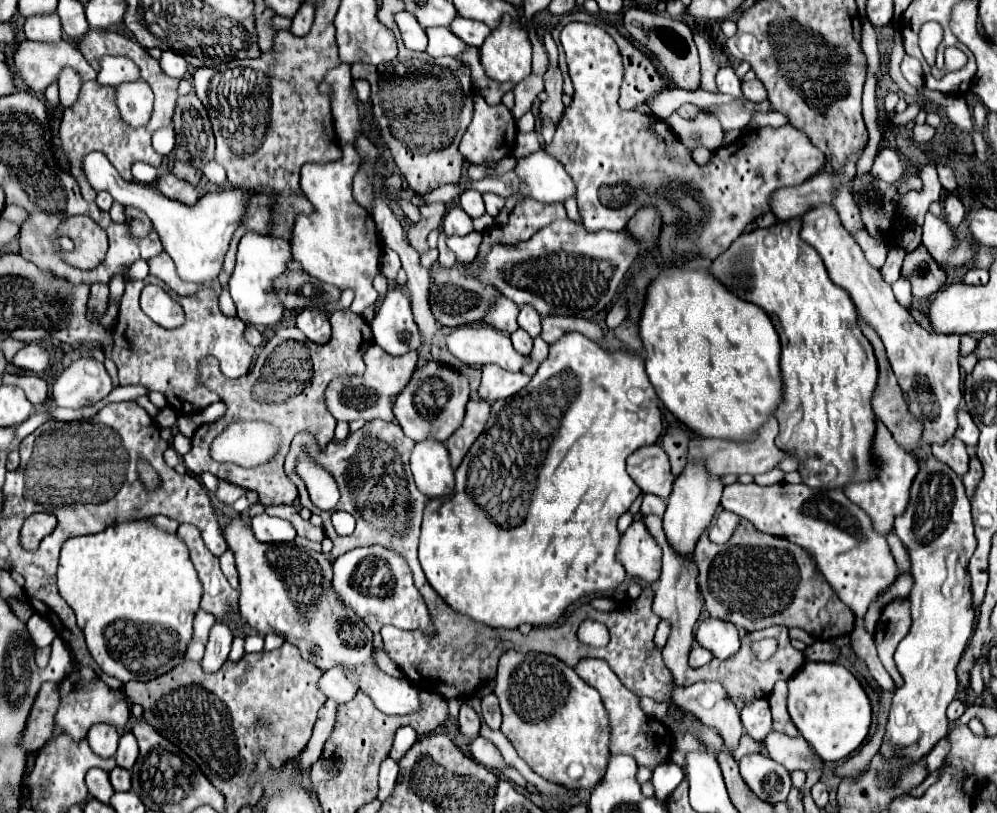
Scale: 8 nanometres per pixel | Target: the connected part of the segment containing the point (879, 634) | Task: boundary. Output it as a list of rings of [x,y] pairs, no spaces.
[[[900,597],[900,599],[894,599],[892,603],[888,603],[882,609],[882,615],[880,615],[880,621],[878,621],[876,633],[874,633],[878,657],[884,665],[884,669],[894,679],[896,687],[902,685],[902,675],[898,673],[892,655],[894,655],[898,643],[906,637],[906,633],[910,629],[910,623],[912,623],[912,619],[910,619],[910,601],[906,597]]]

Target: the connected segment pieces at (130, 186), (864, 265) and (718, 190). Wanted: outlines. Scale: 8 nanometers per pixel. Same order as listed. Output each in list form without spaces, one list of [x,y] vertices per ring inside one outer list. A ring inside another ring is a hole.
[[[88,153],[82,159],[82,169],[84,169],[88,183],[92,185],[96,193],[108,191],[114,197],[114,201],[118,201],[120,205],[138,207],[152,219],[154,231],[158,233],[164,251],[172,257],[176,271],[184,281],[210,283],[218,277],[218,273],[222,271],[222,263],[228,251],[230,237],[234,229],[238,227],[238,223],[244,219],[246,203],[252,197],[252,193],[238,191],[238,189],[212,191],[212,193],[206,193],[198,201],[198,205],[188,207],[188,205],[182,205],[178,201],[164,197],[152,185],[124,181],[102,153]]]
[[[820,205],[818,209],[810,209],[810,213],[802,215],[800,237],[820,253],[830,279],[848,291],[858,313],[882,337],[888,361],[898,377],[908,409],[924,425],[922,445],[930,447],[934,443],[946,443],[950,437],[954,437],[958,427],[956,411],[962,401],[962,379],[958,365],[960,337],[928,333],[914,319],[910,319],[910,311],[896,301],[892,287],[882,279],[880,271],[866,261],[860,245],[842,227],[838,213],[830,205]]]
[[[568,23],[560,33],[560,43],[564,47],[570,79],[574,83],[574,101],[566,109],[564,119],[556,127],[556,135],[552,143],[546,145],[544,151],[556,157],[574,179],[578,187],[576,199],[578,199],[580,217],[588,231],[600,231],[600,229],[622,231],[628,223],[628,213],[636,213],[638,207],[650,203],[642,199],[642,193],[650,193],[654,199],[658,199],[654,201],[654,205],[662,215],[662,229],[658,239],[658,251],[662,261],[676,263],[682,259],[696,259],[696,257],[716,259],[732,245],[732,241],[746,229],[746,225],[750,225],[754,219],[770,211],[768,201],[776,189],[802,185],[806,179],[810,179],[824,167],[826,161],[824,153],[810,143],[806,133],[802,133],[800,129],[792,129],[792,125],[784,125],[780,129],[760,127],[756,131],[746,131],[732,143],[712,151],[712,157],[706,165],[698,165],[692,159],[692,153],[678,141],[678,137],[672,133],[666,121],[654,117],[652,113],[644,115],[638,111],[620,109],[618,97],[624,76],[622,55],[614,39],[604,29],[588,23]],[[568,143],[576,145],[572,153],[566,151]],[[620,183],[640,189],[640,195],[634,201],[618,199]]]

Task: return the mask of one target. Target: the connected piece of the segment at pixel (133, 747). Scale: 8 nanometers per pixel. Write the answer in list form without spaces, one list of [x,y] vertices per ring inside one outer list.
[[[128,731],[120,739],[120,745],[116,751],[116,763],[124,769],[132,769],[136,757],[138,757],[138,743],[136,743],[136,737]]]

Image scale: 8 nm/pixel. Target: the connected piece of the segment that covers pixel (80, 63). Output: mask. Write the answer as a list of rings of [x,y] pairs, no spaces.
[[[66,39],[58,41],[58,43],[38,43],[38,41],[22,41],[16,51],[14,51],[14,65],[22,77],[22,81],[26,83],[28,91],[36,93],[36,95],[44,95],[44,91],[48,89],[48,85],[52,85],[54,81],[58,81],[60,71],[64,67],[72,67],[82,81],[92,81],[94,79],[94,69],[88,65],[88,61],[82,57],[82,53],[78,53],[78,49],[74,45],[70,45]]]

